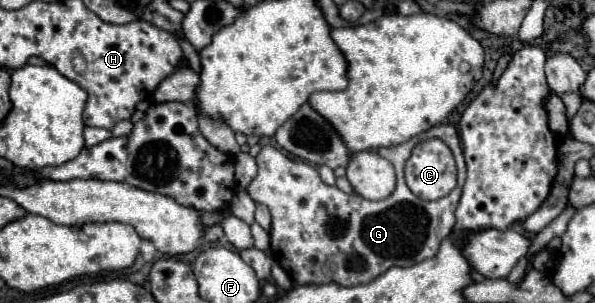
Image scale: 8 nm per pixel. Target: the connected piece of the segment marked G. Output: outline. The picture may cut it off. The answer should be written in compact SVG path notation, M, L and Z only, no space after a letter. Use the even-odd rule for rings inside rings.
M451 124L435 126L433 130L427 130L425 134L419 134L401 146L379 148L377 152L379 156L387 158L397 172L395 192L389 198L377 202L365 202L365 198L357 192L345 194L337 186L327 186L319 178L315 166L301 160L291 160L273 146L263 146L257 154L259 172L249 184L247 192L257 204L265 204L269 208L273 258L295 284L367 284L393 266L413 266L425 258L433 258L441 240L453 230L455 208L465 184L465 160L457 130ZM431 138L439 138L451 148L459 176L457 188L451 194L433 202L425 202L407 188L403 168L411 156L411 150L419 142Z

